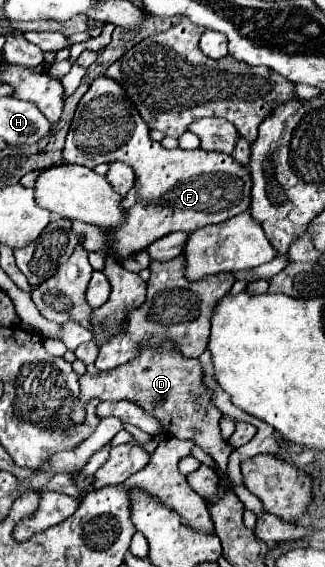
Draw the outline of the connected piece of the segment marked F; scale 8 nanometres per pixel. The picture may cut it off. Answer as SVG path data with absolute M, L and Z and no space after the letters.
M97 77L81 97L69 127L63 163L97 167L99 163L123 161L135 171L135 185L123 197L127 221L113 235L113 257L143 251L149 243L173 231L195 231L199 227L227 221L251 205L249 169L231 155L207 153L203 149L167 151L149 139L149 127L127 99L123 87L107 77Z

